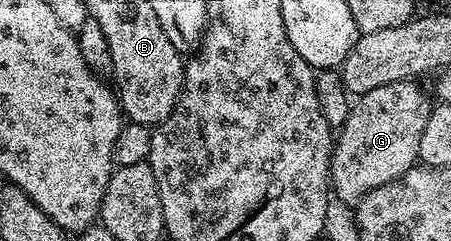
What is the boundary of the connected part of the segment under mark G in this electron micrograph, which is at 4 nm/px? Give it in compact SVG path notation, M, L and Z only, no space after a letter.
M403 80L402 82L390 82L386 86L377 86L375 90L363 93L359 97L358 102L355 101L351 105L349 110L349 117L346 118L346 122L338 129L338 135L334 140L334 147L332 149L332 171L330 173L330 188L340 200L352 200L351 202L359 202L363 196L370 190L378 190L378 186L386 186L390 182L397 180L399 176L405 176L411 168L417 167L419 161L419 142L422 139L422 134L426 130L426 124L428 123L431 112L434 107L434 100L431 95L429 97L422 89L419 88L419 83L411 80Z

